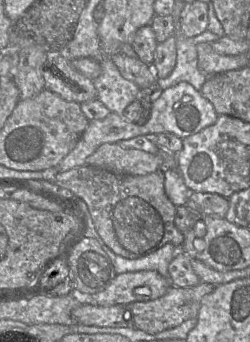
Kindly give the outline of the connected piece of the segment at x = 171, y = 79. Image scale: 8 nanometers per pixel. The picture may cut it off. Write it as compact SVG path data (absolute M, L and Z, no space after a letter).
M209 30L195 37L176 36L177 61L172 73L166 78L157 80L158 88L165 90L180 82L191 84L201 92L202 86L209 76L198 67L198 44L204 42L215 42L220 37Z

